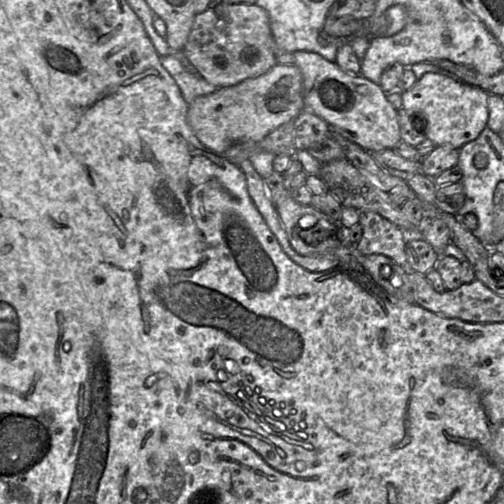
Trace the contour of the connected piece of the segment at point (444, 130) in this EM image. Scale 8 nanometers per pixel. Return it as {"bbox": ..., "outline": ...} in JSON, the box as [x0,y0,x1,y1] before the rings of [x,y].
{"bbox":[401,73,489,149],"outline":[[[425,73],[411,89],[403,91],[401,96],[405,110],[424,113],[427,119],[425,136],[437,146],[460,149],[475,140],[487,126],[489,93],[457,79],[438,73]]]}

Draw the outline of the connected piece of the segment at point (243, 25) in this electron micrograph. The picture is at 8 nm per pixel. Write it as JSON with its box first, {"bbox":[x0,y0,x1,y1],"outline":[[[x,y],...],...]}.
{"bbox":[183,1,277,88],"outline":[[[223,1],[196,14],[183,53],[198,74],[217,88],[258,77],[277,64],[268,13],[256,4],[230,4]]]}

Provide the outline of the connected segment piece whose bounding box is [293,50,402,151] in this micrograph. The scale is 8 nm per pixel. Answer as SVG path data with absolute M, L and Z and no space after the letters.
M301 50L293 55L294 64L300 69L303 77L304 111L321 117L333 132L341 134L366 151L394 149L402 140L398 112L387 100L380 84L360 74L349 74L318 53Z

